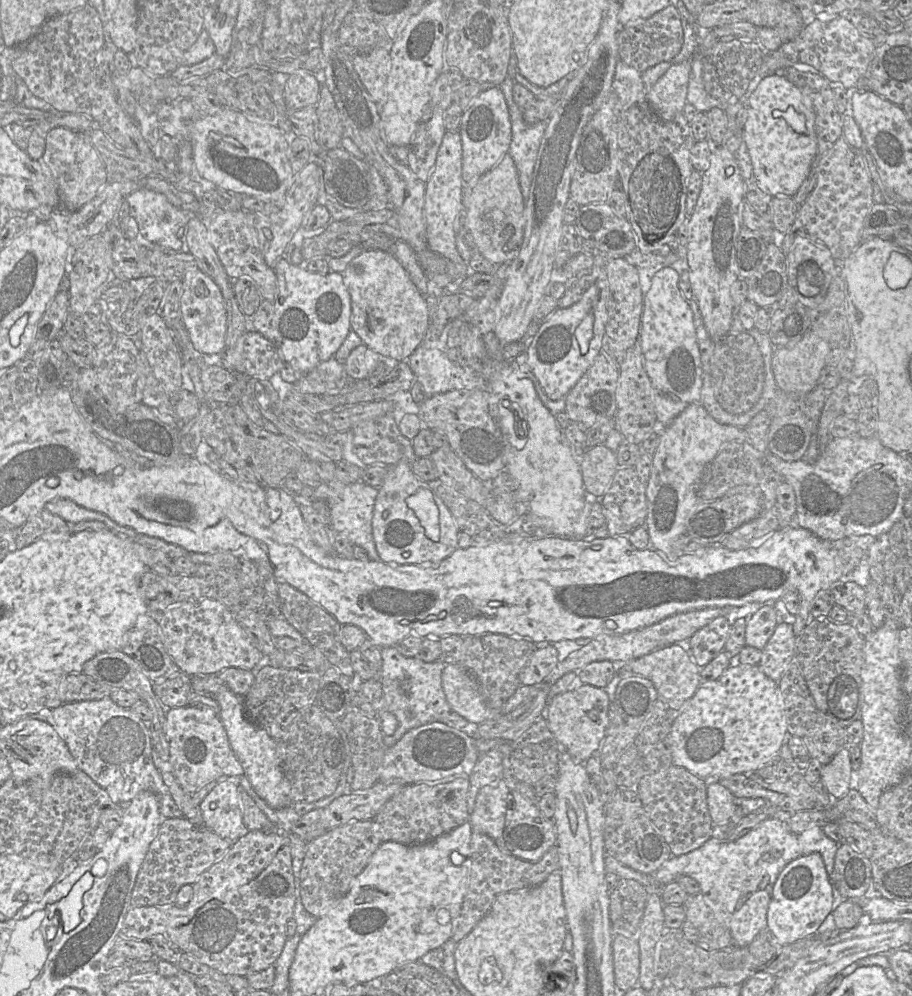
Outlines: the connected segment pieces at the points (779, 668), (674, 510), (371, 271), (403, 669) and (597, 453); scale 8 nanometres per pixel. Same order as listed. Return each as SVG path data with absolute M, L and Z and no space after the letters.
M786 622L778 623L773 635L762 649L758 665L768 678L778 683L784 676L795 658L796 641L793 626Z
M700 403L688 405L663 428L659 445L652 456L652 468L646 484L647 517L645 528L650 544L666 561L674 562L686 552L675 552L673 542L686 533L688 522L699 503L698 488L706 467L729 442L745 442L743 427L724 425L713 419Z
M367 249L342 273L351 297L351 329L384 358L407 361L422 344L430 325L429 307L401 263L389 251Z
M382 647L382 666L378 679L382 684L387 711L394 714L398 727L393 735L384 736L384 743L393 746L407 731L419 726L441 722L460 731L471 732L478 725L471 725L448 704L442 687L442 670L446 665L442 659L424 662L418 657L406 657L394 647Z
M604 444L587 449L579 460L585 490L600 498L619 468L615 452Z

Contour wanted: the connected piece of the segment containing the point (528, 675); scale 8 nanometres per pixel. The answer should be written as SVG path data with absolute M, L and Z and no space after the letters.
M543 645L533 652L519 676L521 685L538 686L558 663L558 652L554 645Z

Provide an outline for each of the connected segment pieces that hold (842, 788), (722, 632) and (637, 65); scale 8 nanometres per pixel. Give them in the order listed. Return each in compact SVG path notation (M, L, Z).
M848 747L841 748L832 760L823 765L820 781L834 800L842 798L850 790L851 759Z
M720 616L689 639L692 659L699 668L705 667L724 651L732 626L733 623L726 616Z
M670 4L650 18L635 26L622 27L617 36L619 58L640 73L664 61L670 61L683 45L681 15L676 6Z

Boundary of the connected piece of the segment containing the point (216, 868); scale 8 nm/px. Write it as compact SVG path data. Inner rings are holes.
M249 830L244 836L232 843L230 849L221 859L215 862L198 877L195 883L193 883L192 888L193 896L184 907L170 905L129 908L120 929L119 936L135 940L149 940L153 936L163 936L168 941L178 946L183 952L193 956L202 964L205 964L226 976L237 975L246 977L275 964L288 939L286 934L286 924L293 917L295 906L295 884L292 870L291 843L287 835L276 831Z

